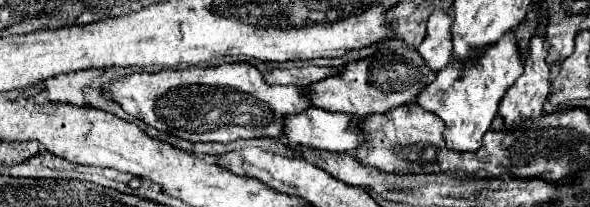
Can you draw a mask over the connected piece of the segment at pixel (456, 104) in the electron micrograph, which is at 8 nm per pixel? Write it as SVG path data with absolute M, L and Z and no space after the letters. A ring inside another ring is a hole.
M513 30L507 32L495 44L489 44L475 62L453 58L443 70L437 72L437 78L419 94L417 104L437 114L445 122L447 148L457 152L475 152L481 148L483 134L489 130L503 94L521 76L521 72L521 50Z

